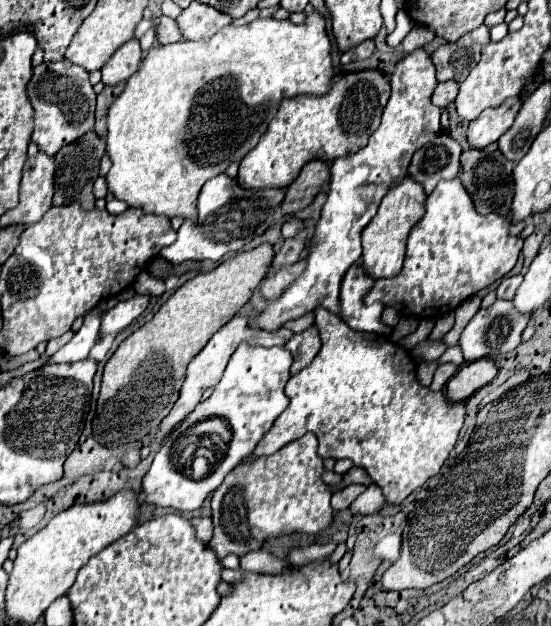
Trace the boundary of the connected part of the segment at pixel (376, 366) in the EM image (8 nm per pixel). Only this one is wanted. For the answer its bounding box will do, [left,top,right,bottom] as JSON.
[245,308,465,504]

